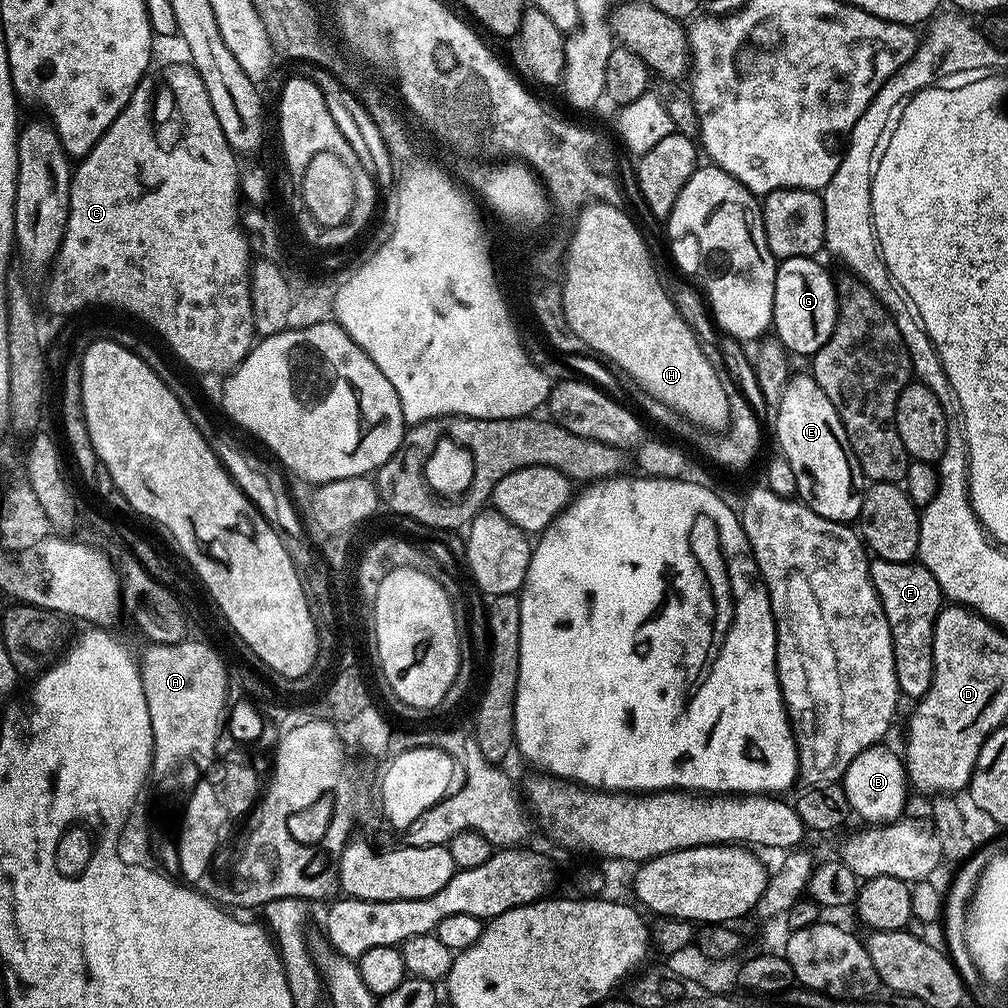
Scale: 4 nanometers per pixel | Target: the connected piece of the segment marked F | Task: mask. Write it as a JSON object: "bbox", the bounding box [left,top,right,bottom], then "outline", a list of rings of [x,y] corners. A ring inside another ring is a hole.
{"bbox":[868,558,942,697],"outline":[[[876,558],[869,563],[868,573],[874,590],[882,602],[886,622],[890,626],[892,645],[896,655],[896,677],[900,683],[901,693],[905,697],[925,696],[934,670],[932,643],[936,615],[940,613],[942,607],[942,593],[938,582],[934,574],[930,574],[930,570],[926,570],[926,566],[919,562],[903,564]]]}

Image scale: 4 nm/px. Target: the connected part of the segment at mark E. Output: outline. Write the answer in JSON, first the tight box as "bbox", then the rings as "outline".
{"bbox":[775,375,866,522],"outline":[[[793,375],[789,379],[786,394],[782,398],[782,406],[775,411],[776,440],[780,443],[779,451],[790,462],[790,470],[794,470],[796,490],[799,499],[807,504],[822,518],[852,522],[862,510],[862,502],[866,491],[866,477],[850,442],[846,438],[846,426],[842,418],[838,418],[838,410],[834,410],[834,402],[822,394],[811,375]]]}

